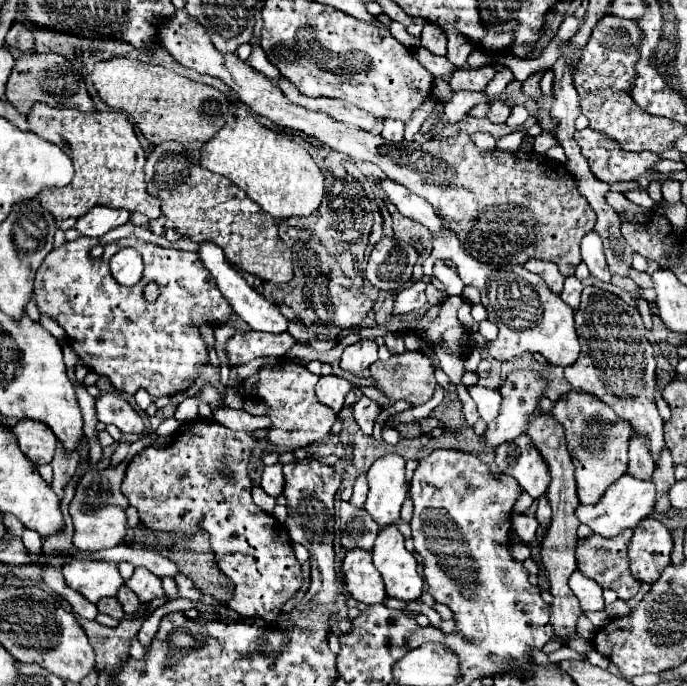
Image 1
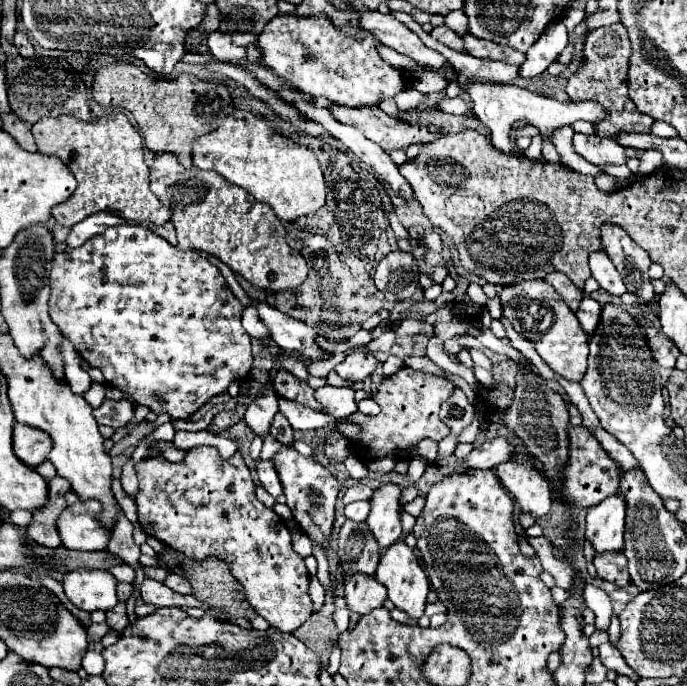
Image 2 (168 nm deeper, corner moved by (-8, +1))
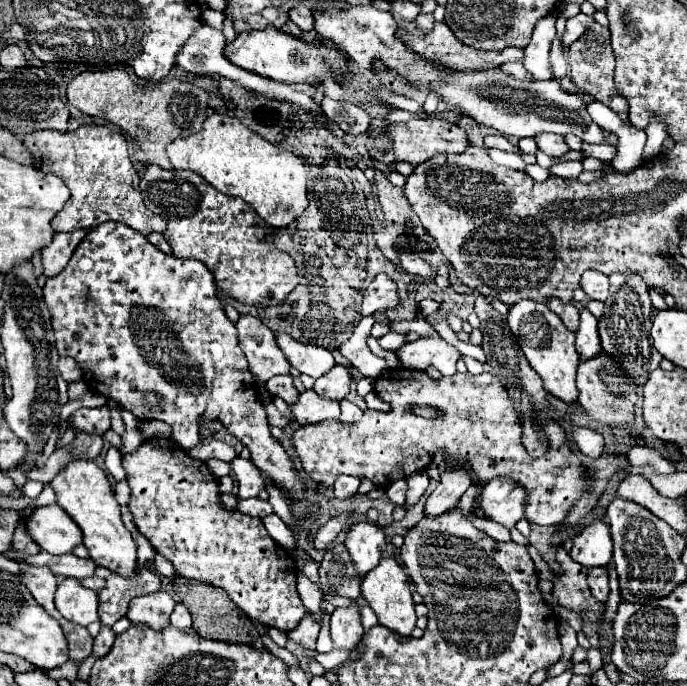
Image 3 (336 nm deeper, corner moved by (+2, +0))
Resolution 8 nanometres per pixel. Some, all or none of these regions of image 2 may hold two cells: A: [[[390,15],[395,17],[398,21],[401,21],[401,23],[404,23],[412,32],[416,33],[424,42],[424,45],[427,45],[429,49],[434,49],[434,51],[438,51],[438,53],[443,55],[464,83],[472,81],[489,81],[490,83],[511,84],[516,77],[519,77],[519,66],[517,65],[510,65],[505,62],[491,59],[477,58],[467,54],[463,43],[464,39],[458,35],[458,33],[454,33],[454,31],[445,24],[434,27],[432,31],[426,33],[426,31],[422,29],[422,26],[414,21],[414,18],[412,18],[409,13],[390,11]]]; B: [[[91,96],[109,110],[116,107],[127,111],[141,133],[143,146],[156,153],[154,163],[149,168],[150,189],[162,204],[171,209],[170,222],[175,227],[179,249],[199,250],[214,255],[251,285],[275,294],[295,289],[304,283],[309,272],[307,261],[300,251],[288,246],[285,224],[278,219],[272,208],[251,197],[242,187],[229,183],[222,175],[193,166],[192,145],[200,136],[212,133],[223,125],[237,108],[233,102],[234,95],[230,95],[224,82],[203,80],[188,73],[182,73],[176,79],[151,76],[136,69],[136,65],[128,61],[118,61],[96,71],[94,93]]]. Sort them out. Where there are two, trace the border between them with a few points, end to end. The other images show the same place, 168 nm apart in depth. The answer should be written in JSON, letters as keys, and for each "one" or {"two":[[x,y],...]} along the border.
{"A":{"two":[[429,33],[435,40],[454,50],[466,53]]},"B":{"two":[[156,154],[168,151],[175,155],[183,166],[192,166]]}}

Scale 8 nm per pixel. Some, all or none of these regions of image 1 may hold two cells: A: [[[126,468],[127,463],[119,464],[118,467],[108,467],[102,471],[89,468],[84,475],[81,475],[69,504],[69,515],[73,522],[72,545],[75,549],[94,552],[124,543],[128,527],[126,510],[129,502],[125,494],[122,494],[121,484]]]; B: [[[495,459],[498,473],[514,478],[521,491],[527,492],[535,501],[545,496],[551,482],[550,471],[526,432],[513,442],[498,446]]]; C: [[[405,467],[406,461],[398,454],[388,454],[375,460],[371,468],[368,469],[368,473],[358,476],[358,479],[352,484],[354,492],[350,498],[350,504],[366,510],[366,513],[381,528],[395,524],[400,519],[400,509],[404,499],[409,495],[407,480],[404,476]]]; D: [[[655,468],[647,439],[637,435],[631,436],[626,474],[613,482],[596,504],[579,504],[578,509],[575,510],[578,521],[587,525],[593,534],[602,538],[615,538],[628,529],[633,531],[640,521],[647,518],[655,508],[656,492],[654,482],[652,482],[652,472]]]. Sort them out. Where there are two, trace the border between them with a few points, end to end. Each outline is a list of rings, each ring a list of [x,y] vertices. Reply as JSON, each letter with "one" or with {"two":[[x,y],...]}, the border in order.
{"A":"one","B":"one","C":{"two":[[365,475],[367,479],[367,492],[361,505],[362,507]]},"D":{"two":[[626,474],[628,473],[633,477],[651,481]]}}

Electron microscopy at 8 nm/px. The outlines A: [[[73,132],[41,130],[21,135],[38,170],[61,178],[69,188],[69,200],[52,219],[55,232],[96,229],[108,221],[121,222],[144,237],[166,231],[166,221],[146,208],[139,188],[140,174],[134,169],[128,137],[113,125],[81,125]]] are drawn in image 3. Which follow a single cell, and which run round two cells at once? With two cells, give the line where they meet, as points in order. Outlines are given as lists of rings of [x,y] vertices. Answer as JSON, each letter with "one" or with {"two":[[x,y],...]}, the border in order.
{"A":"one"}

